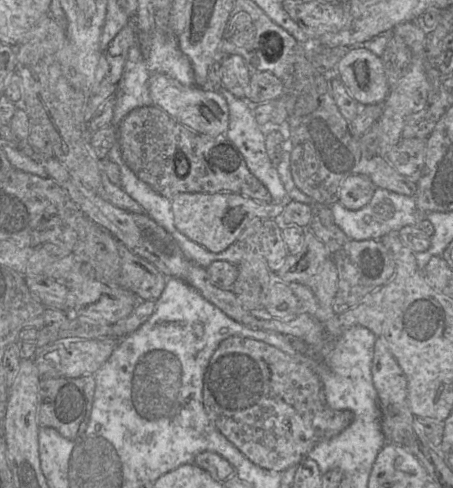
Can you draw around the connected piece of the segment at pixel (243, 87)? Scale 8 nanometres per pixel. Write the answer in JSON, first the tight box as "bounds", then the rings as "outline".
{"bounds":[221,55,251,99],"outline":[[[240,55],[221,57],[222,86],[239,99],[248,94],[251,71]]]}

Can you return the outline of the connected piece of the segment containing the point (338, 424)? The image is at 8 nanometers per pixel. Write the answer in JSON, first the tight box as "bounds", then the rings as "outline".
{"bounds":[203,336,354,472],"outline":[[[230,336],[222,340],[209,360],[203,379],[203,406],[209,420],[217,430],[227,438],[245,457],[257,466],[283,472],[290,467],[296,467],[308,457],[308,453],[320,442],[330,439],[345,430],[353,421],[354,415],[349,410],[331,409],[325,398],[323,383],[315,371],[308,365],[296,360],[294,357],[285,354],[274,346],[264,342],[239,336]]]}

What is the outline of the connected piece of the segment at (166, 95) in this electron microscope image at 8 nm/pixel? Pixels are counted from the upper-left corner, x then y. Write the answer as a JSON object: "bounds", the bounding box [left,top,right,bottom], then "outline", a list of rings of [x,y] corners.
{"bounds":[149,74,229,137],"outline":[[[153,74],[149,78],[149,93],[154,105],[191,130],[210,137],[226,137],[229,108],[226,99],[215,89],[195,85],[186,86],[166,74]]]}

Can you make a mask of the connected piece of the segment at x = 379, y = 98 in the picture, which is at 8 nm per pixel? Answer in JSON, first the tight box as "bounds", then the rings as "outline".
{"bounds":[334,45,390,105],"outline":[[[365,45],[349,48],[339,60],[334,74],[338,76],[350,95],[361,105],[383,104],[388,96],[390,86],[382,57],[375,55]]]}

